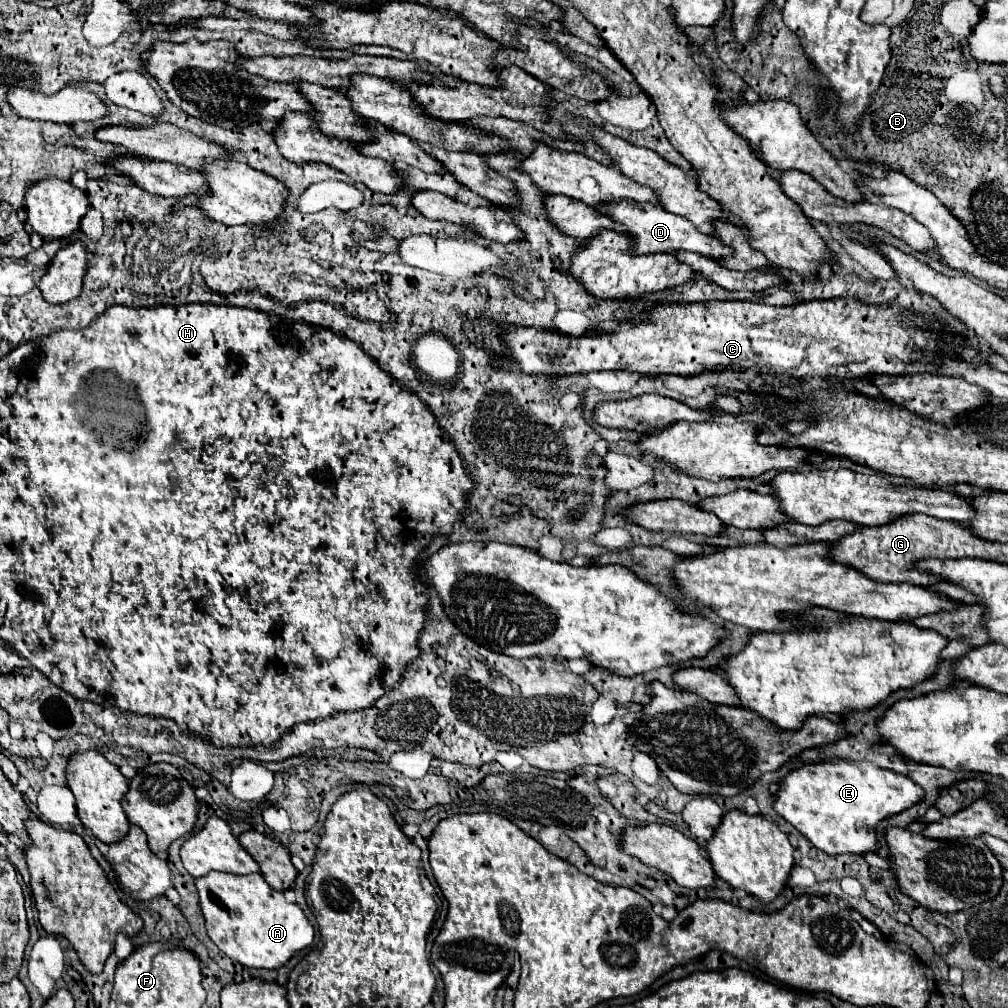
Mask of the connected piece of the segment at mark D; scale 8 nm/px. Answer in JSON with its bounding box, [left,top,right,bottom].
[598,200,734,260]

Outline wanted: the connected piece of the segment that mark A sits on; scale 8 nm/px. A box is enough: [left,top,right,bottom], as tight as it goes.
[196,872,314,968]

